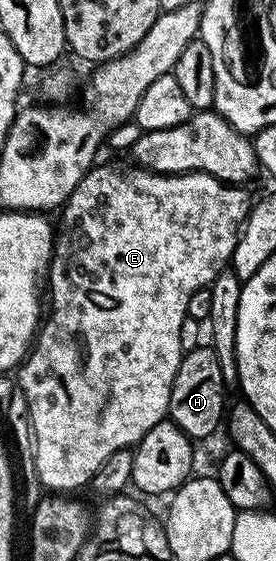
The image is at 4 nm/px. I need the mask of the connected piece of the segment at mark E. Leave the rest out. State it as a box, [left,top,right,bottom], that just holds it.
[17,165,252,493]

